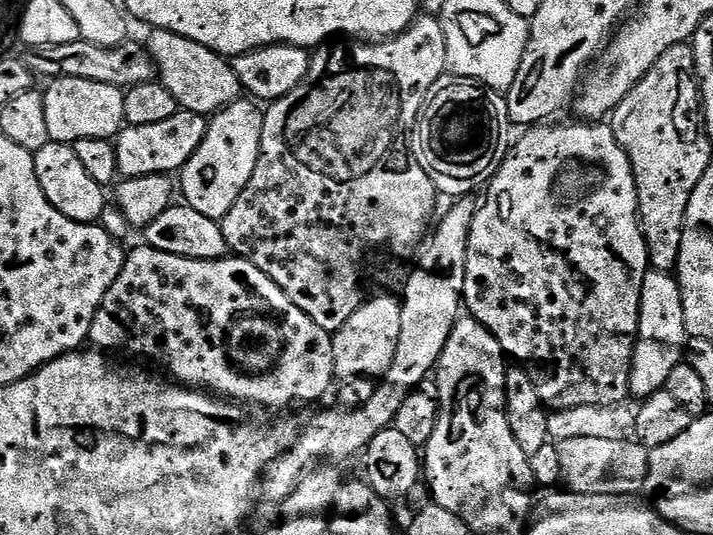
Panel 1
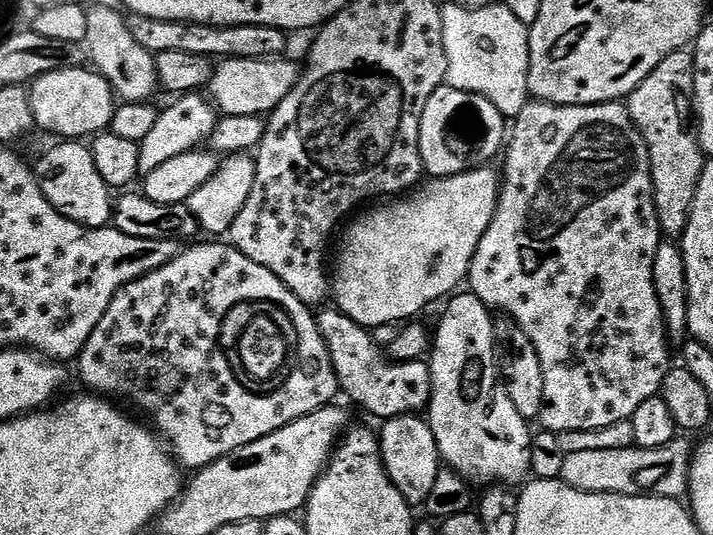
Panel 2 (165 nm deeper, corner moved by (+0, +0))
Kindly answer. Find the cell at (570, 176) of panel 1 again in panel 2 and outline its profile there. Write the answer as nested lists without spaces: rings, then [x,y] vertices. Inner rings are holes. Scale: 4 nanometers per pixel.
[[[529,102],[510,124],[510,135],[502,152],[502,183],[500,201],[494,218],[478,242],[478,250],[470,262],[467,287],[489,310],[510,316],[526,330],[526,338],[534,342],[538,350],[538,362],[542,362],[542,394],[544,405],[538,424],[545,432],[573,432],[574,430],[602,430],[614,426],[614,422],[631,420],[634,410],[650,398],[661,395],[664,379],[670,367],[668,347],[670,341],[664,331],[664,315],[654,290],[654,254],[662,242],[658,214],[652,197],[652,175],[646,142],[630,118],[623,103],[611,104],[546,104]]]

